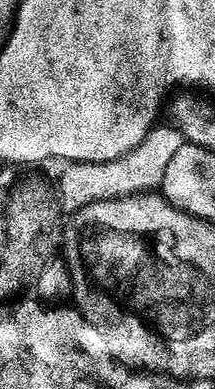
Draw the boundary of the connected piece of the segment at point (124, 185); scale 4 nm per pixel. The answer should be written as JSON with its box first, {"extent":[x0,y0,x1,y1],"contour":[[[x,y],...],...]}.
{"extent":[56,125,183,212],"contour":[[[155,125],[147,131],[137,147],[126,154],[107,162],[71,162],[63,165],[62,175],[56,182],[56,197],[63,211],[73,212],[92,202],[104,198],[121,198],[128,194],[150,192],[161,187],[164,180],[164,168],[168,168],[168,160],[176,153],[176,148],[183,144],[183,136],[173,125]]]}

